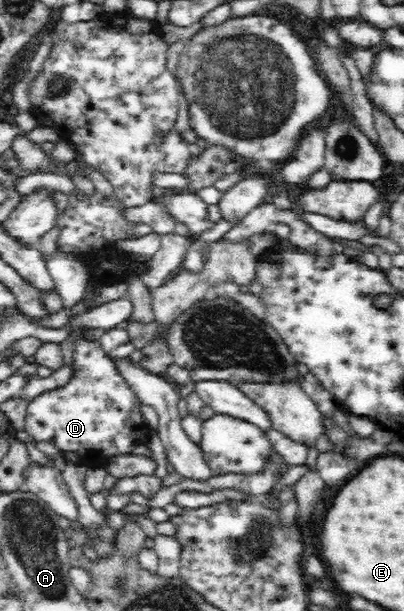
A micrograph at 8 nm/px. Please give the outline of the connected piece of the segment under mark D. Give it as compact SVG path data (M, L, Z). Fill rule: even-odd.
M80 336L76 338L73 348L73 364L71 378L55 391L47 391L27 404L26 432L36 441L48 442L60 451L75 451L78 454L98 453L112 457L132 453L132 448L146 445L153 429L147 426L142 416L140 401L128 384L121 378L106 355L101 344Z

